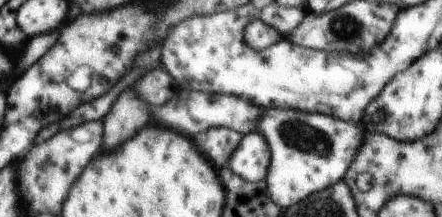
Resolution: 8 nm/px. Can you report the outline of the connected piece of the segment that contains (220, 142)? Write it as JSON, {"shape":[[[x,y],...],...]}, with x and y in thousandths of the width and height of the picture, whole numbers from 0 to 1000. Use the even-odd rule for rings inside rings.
{"shape":[[[509,585],[475,590],[443,622],[443,668],[495,783],[514,770],[548,627],[545,613]]]}

